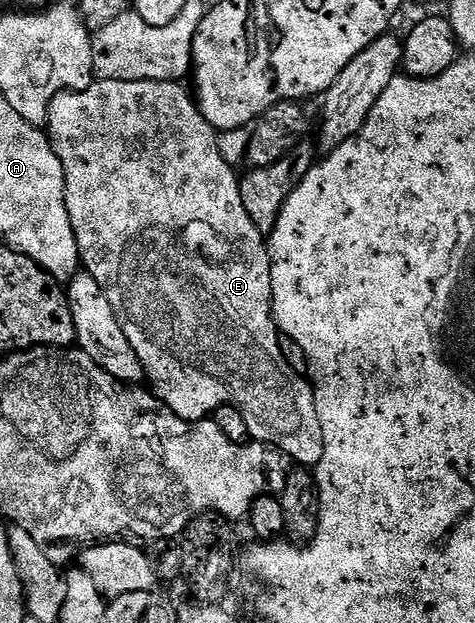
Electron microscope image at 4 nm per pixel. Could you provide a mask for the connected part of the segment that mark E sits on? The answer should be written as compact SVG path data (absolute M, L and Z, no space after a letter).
M106 80L93 81L91 86L87 86L84 90L73 90L54 96L54 100L48 109L48 125L46 133L54 152L58 156L58 160L62 160L62 168L64 169L64 199L66 200L66 208L70 216L70 224L74 228L74 236L76 243L80 249L80 260L83 269L94 276L94 280L98 280L98 284L104 289L104 294L110 300L110 304L114 308L114 316L118 320L118 324L122 328L122 332L126 332L126 340L130 340L130 344L134 348L137 358L144 365L144 375L153 394L161 400L164 405L171 408L177 416L188 422L205 421L210 415L213 415L217 408L227 405L233 405L240 409L242 416L246 419L249 437L260 443L261 445L269 445L273 449L277 449L281 454L287 456L293 463L299 464L304 468L314 468L322 460L322 452L324 451L324 441L322 440L322 424L318 424L318 412L316 411L316 393L311 385L311 381L304 377L299 371L290 368L280 351L281 333L276 329L276 319L272 317L272 258L268 255L268 243L266 235L258 228L254 228L254 220L250 220L250 215L246 212L245 206L242 204L242 192L240 191L240 178L237 171L223 159L219 151L218 132L206 120L206 116L202 116L199 105L191 93L188 94L183 90L184 87L180 82L123 82L122 80Z

